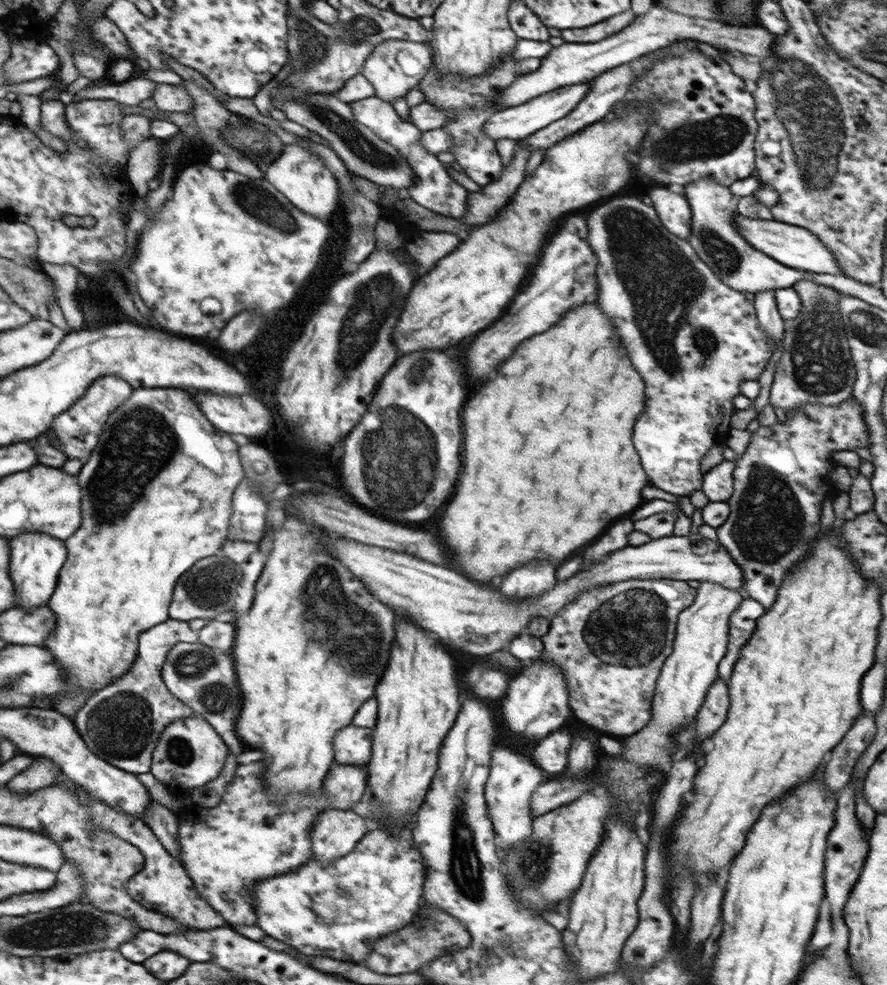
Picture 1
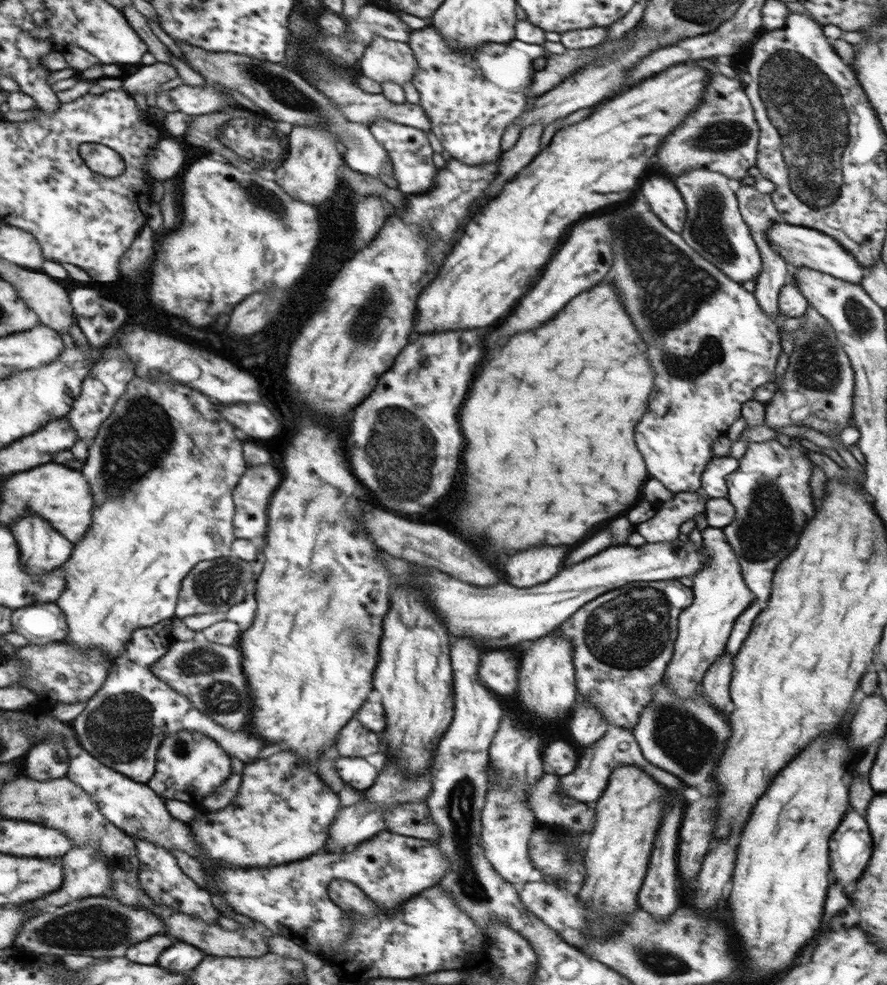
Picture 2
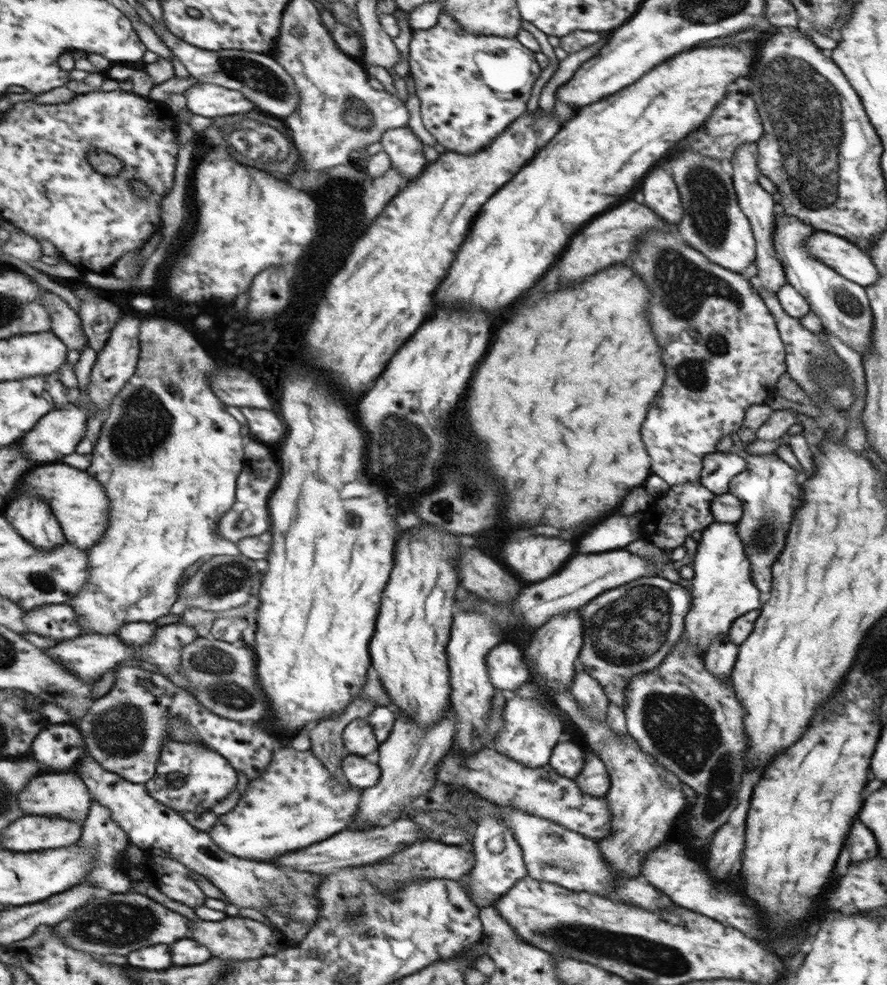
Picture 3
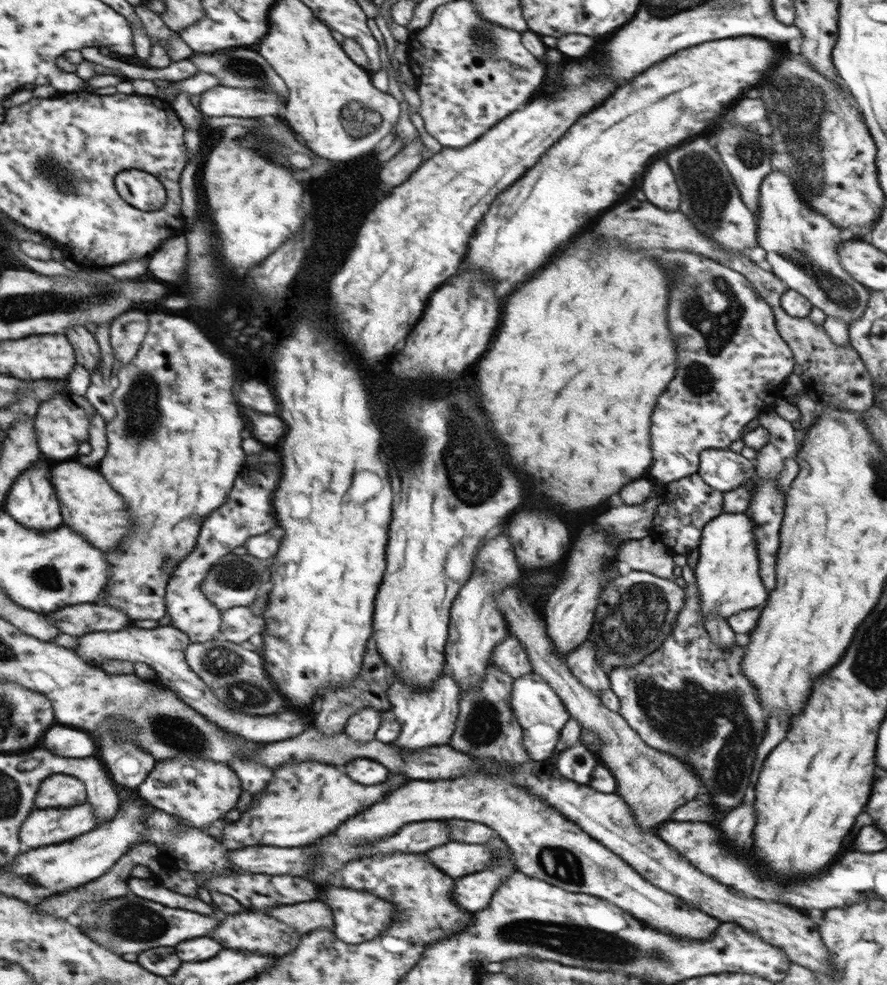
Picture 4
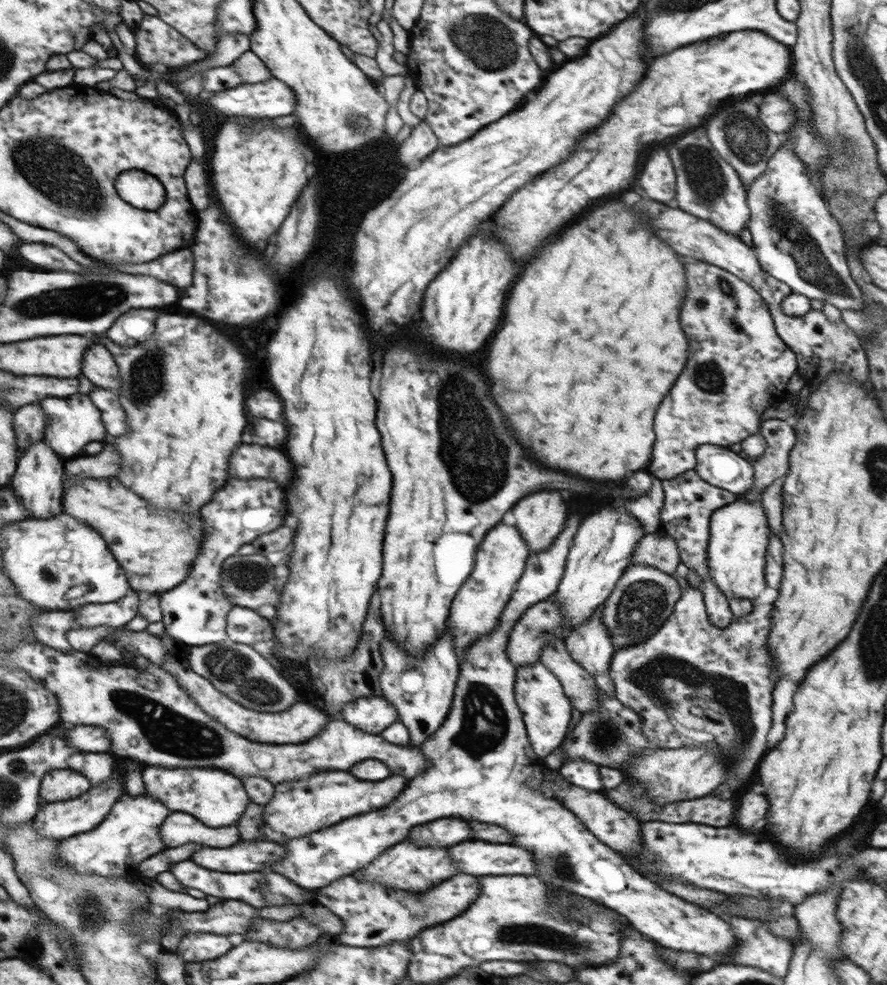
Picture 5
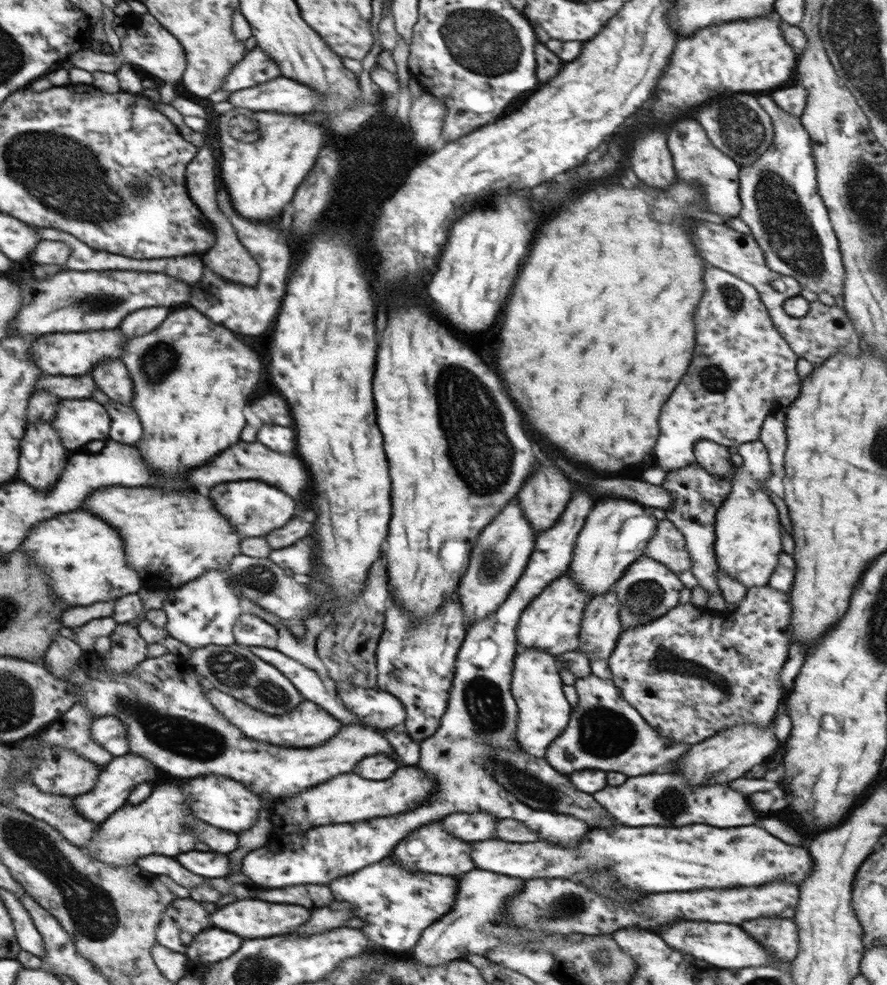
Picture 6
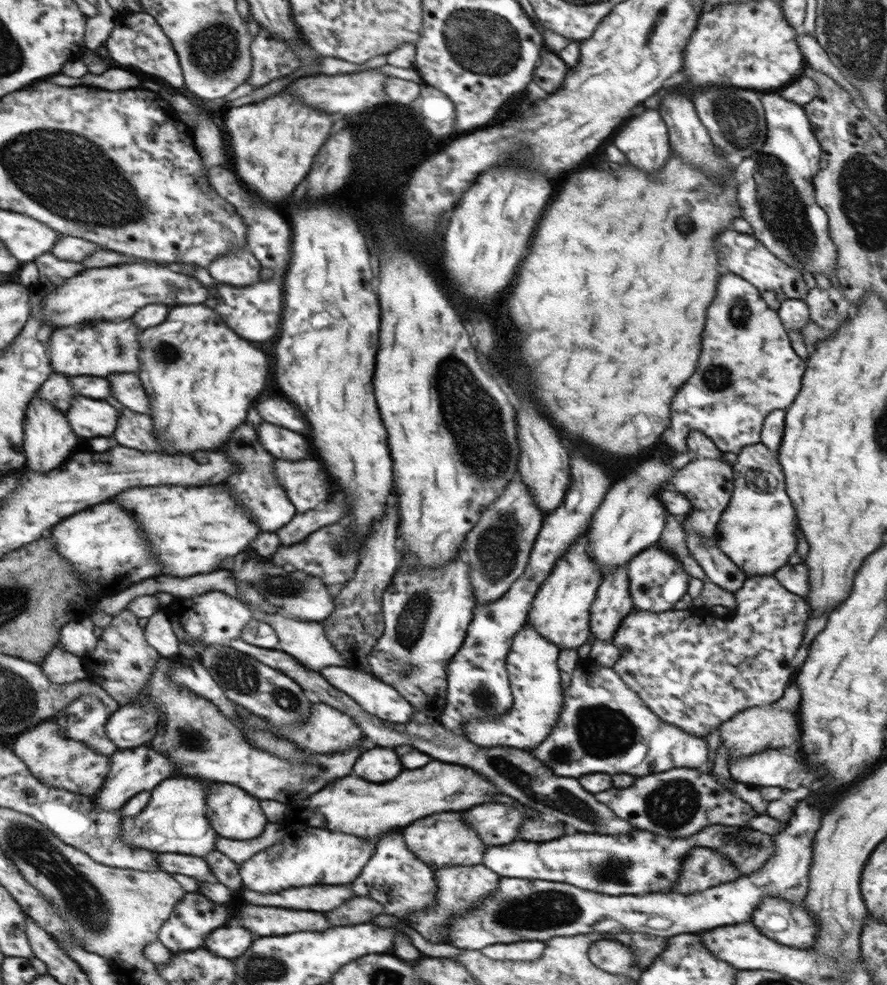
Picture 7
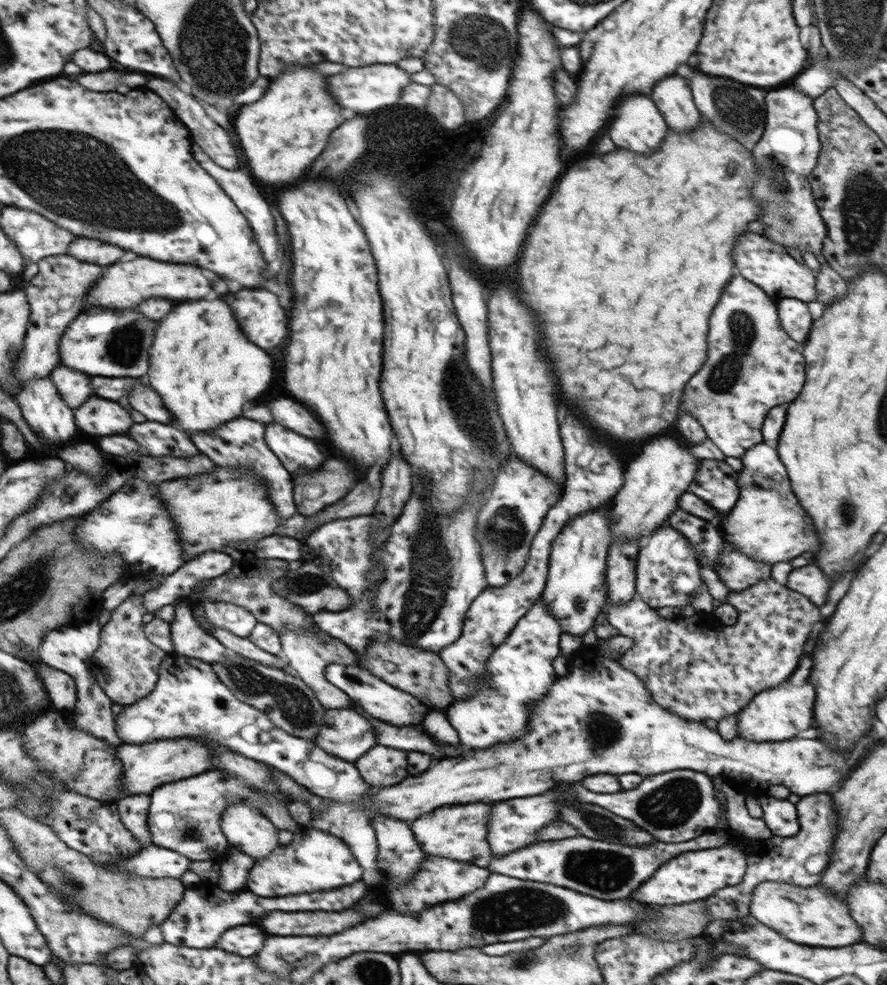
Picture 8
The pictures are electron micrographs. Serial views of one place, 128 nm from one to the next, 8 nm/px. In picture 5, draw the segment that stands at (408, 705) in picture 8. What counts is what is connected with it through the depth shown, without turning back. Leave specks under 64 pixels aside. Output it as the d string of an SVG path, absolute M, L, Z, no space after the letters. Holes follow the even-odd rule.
M379 696L356 698L344 705L342 718L364 732L380 735L386 728L400 723L396 707Z

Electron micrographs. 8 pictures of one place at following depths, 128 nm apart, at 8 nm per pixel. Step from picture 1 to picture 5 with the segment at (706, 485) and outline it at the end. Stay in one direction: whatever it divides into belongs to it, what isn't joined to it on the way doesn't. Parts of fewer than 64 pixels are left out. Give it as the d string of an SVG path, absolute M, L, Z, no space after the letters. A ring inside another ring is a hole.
M703 444L696 449L695 471L702 480L734 495L744 495L754 487L753 463L730 448Z

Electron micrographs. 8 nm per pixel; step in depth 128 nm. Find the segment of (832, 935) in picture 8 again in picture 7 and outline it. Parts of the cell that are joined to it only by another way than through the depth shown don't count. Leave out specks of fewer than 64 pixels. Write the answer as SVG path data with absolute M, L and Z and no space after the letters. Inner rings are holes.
M777 895L776 898L773 896L763 898L755 909L751 921L760 933L784 946L795 949L810 949L818 940L818 932L820 932L820 923L816 923L814 915L804 903L791 904L784 898L778 898Z

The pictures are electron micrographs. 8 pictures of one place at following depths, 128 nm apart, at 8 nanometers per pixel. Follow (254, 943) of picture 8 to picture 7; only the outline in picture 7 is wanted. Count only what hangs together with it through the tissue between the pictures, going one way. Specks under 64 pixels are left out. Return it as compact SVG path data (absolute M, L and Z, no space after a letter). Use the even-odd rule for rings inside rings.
M242 926L220 928L220 932L214 932L212 936L208 936L204 948L218 956L232 959L236 956L242 956L252 946L254 940L256 940L256 936Z

